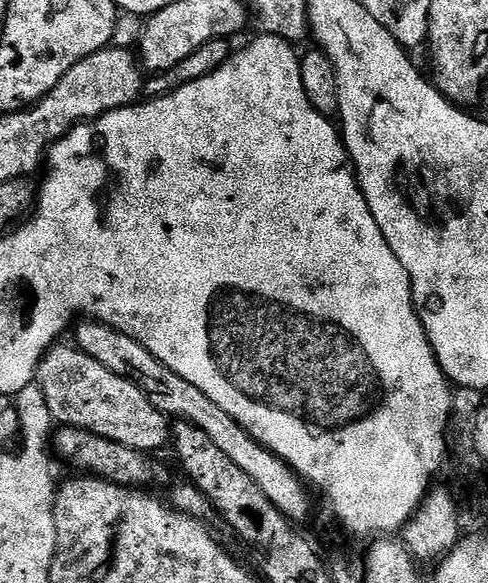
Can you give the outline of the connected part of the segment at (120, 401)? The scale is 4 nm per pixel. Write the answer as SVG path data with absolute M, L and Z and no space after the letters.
M54 344L45 354L35 378L58 426L70 425L91 431L103 439L123 443L123 447L138 449L140 453L152 454L153 449L161 449L164 445L166 448L170 444L170 418L157 409L139 386L115 375L115 371L107 371L103 363L95 363L91 355L72 344L61 344Z

